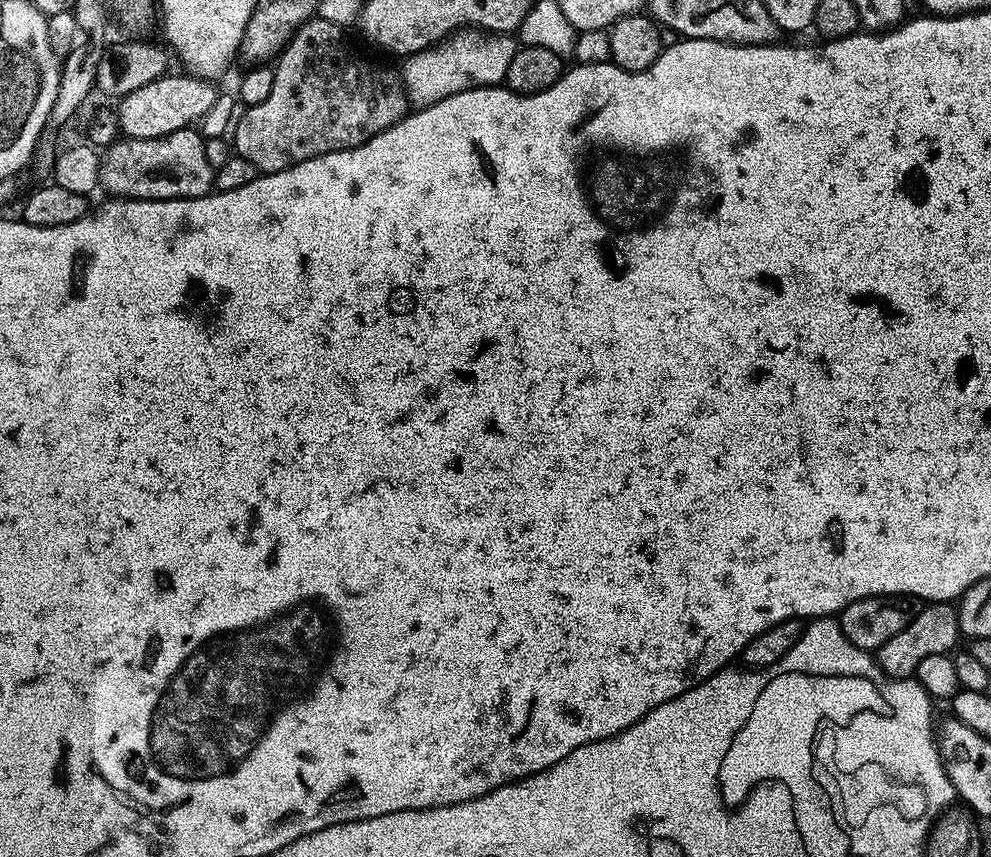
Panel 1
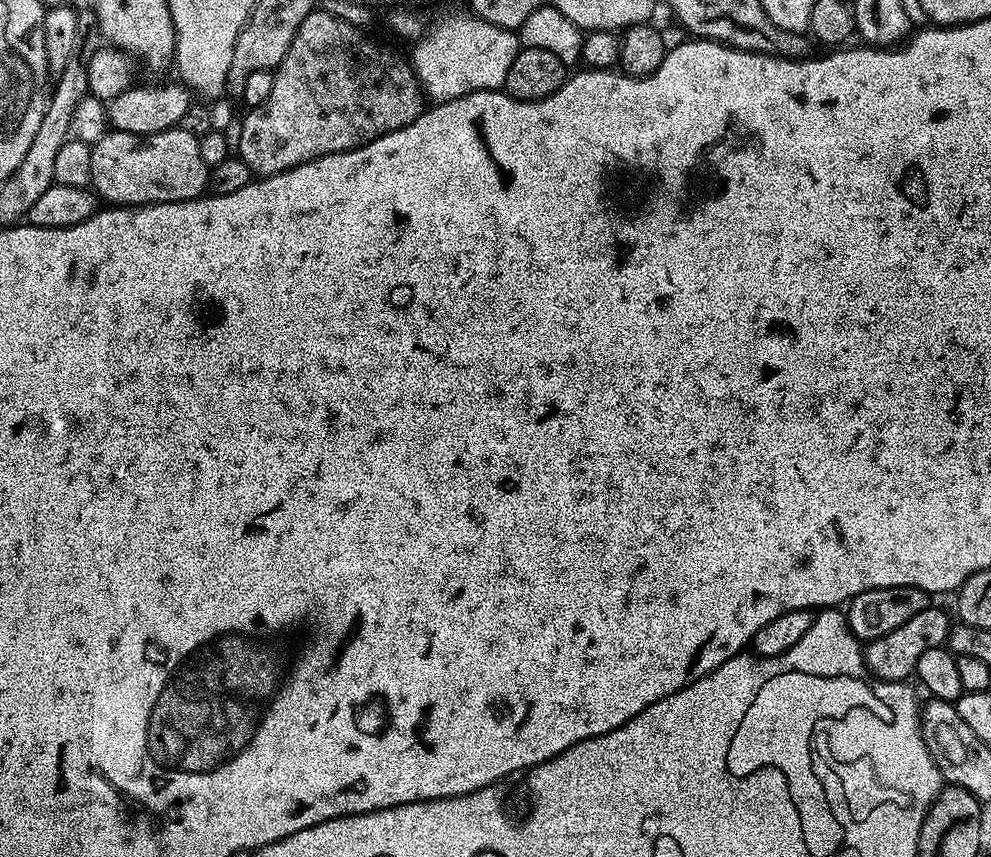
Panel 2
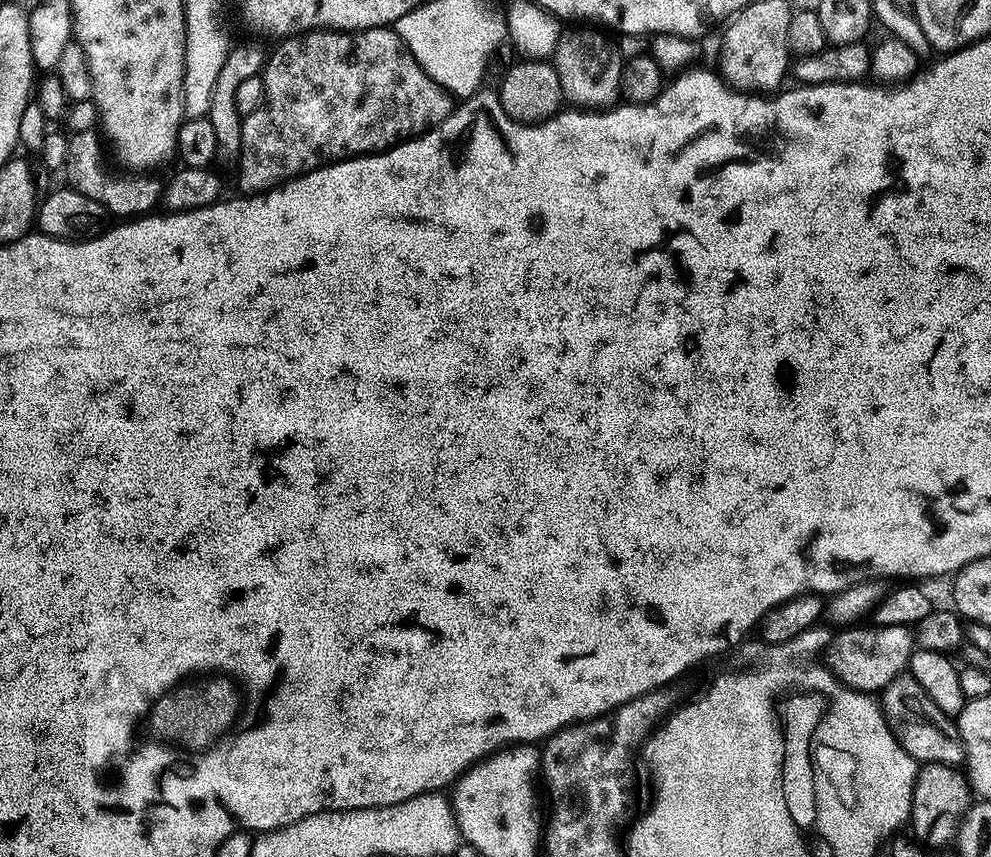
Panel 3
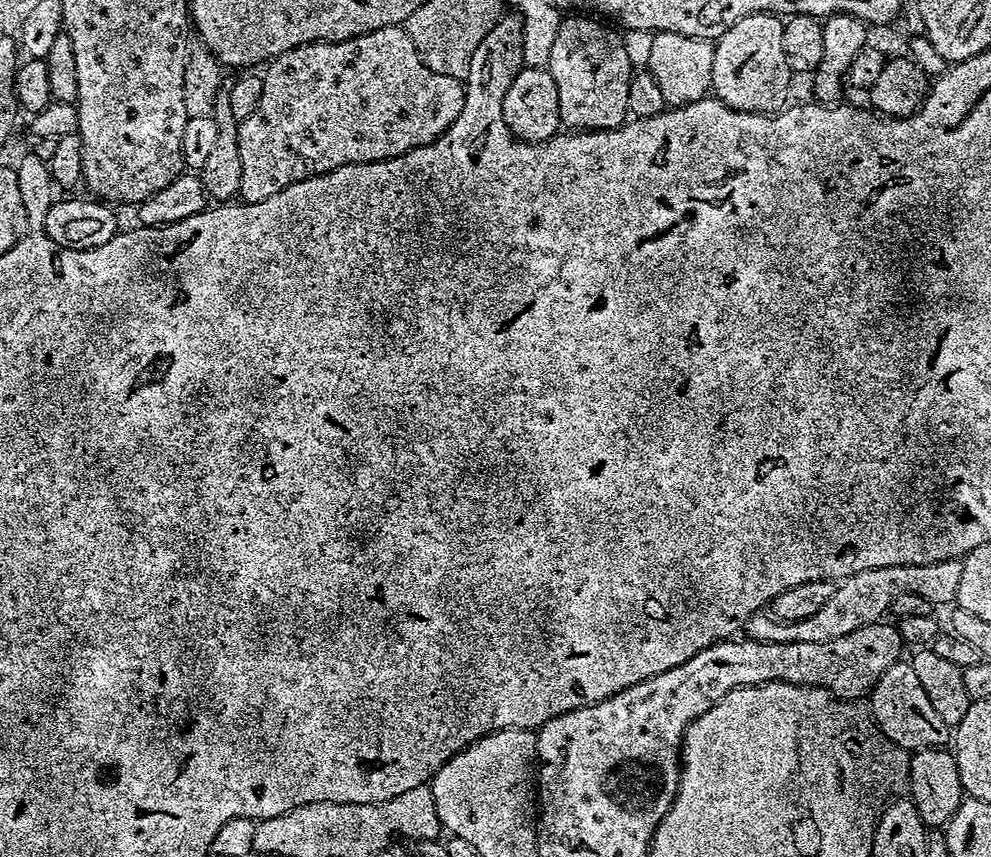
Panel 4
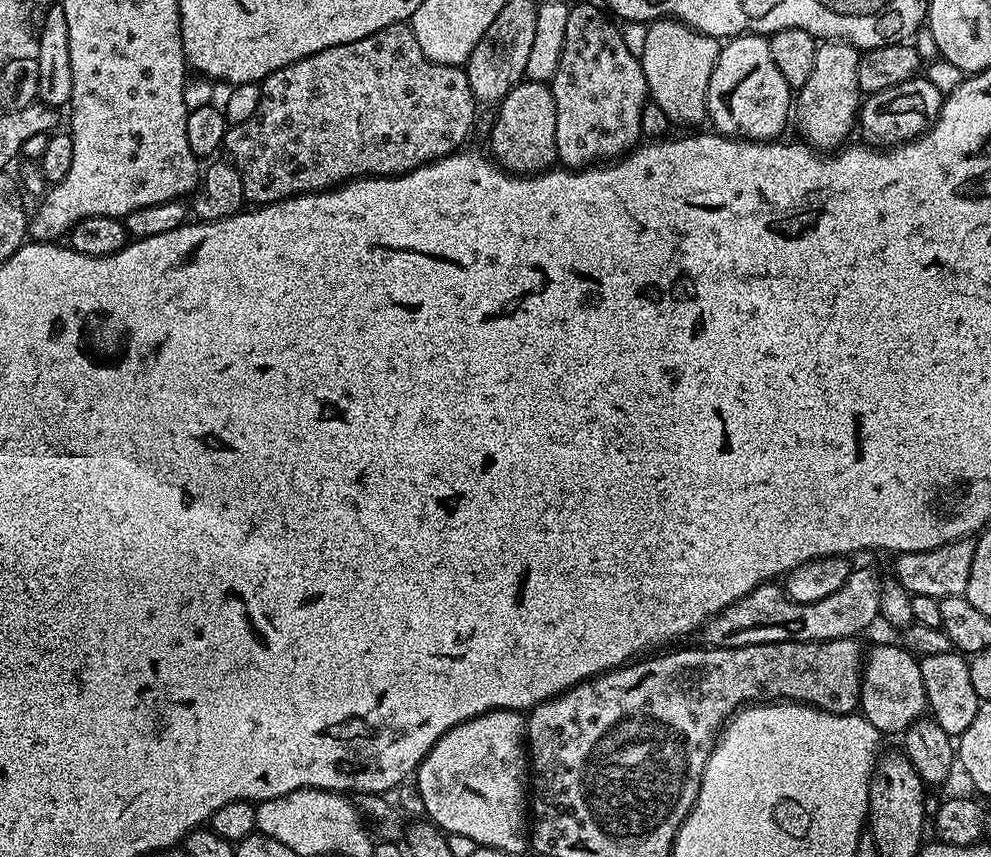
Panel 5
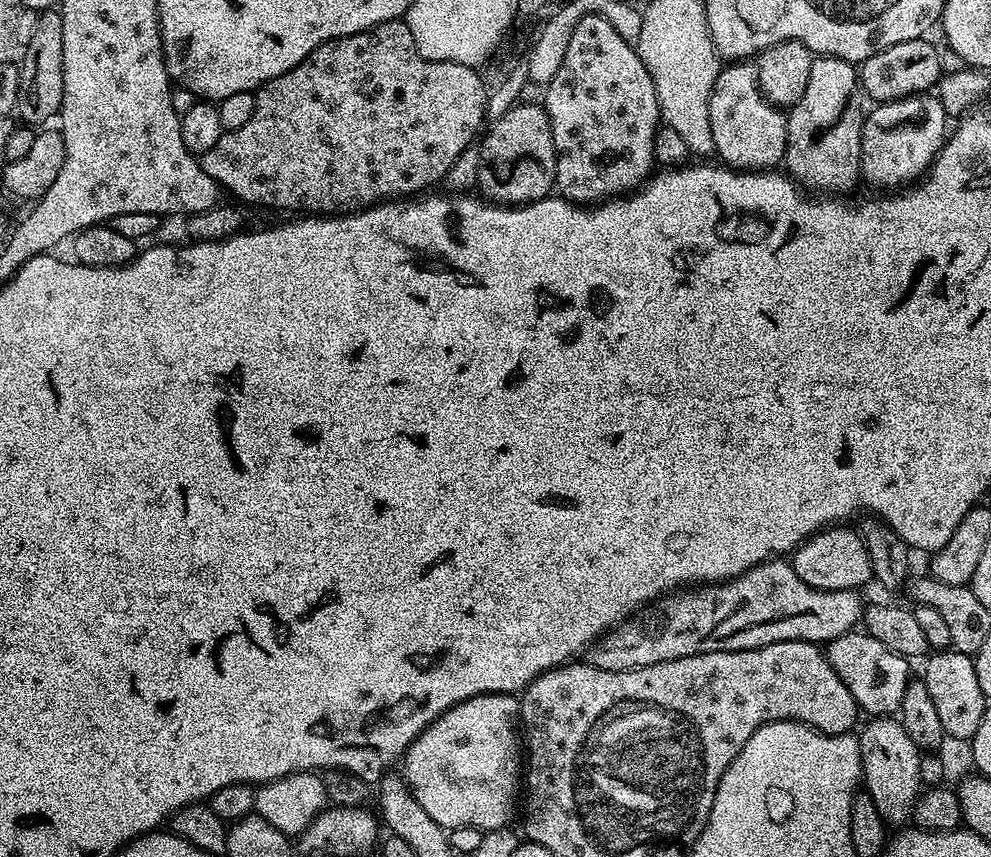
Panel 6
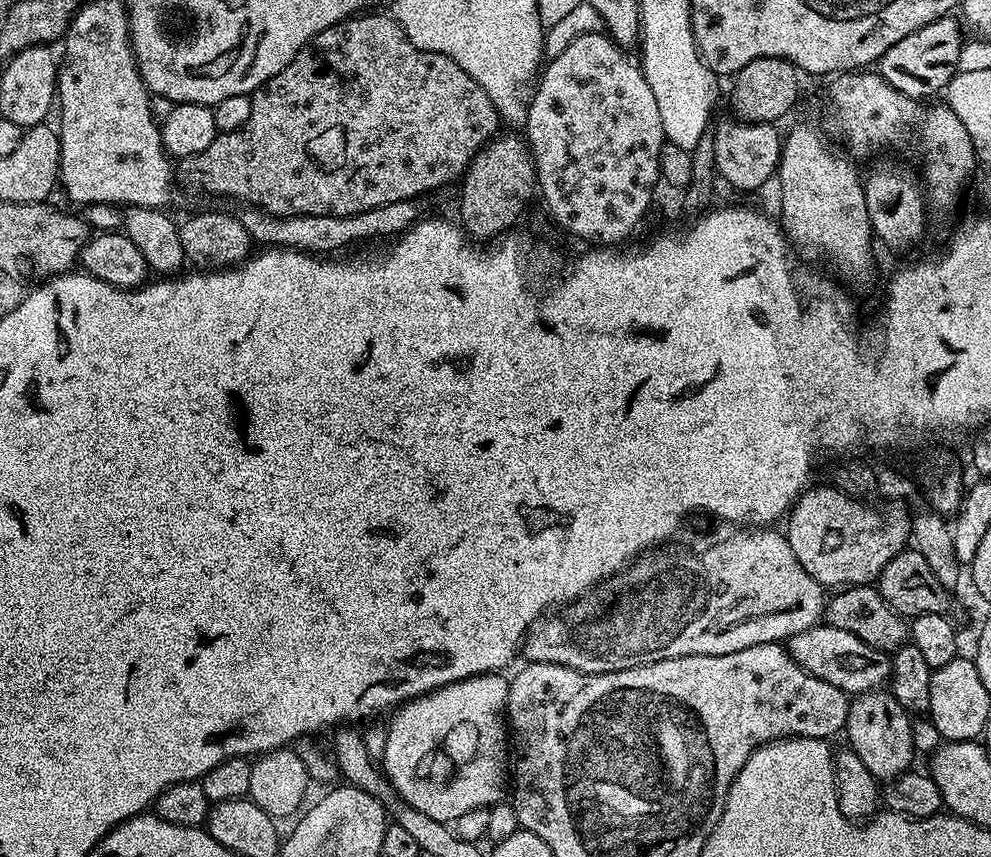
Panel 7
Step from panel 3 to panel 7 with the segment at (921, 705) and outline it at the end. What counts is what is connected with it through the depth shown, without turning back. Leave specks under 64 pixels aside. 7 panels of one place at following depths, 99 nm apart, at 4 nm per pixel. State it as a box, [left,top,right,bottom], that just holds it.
[787,622,892,694]

